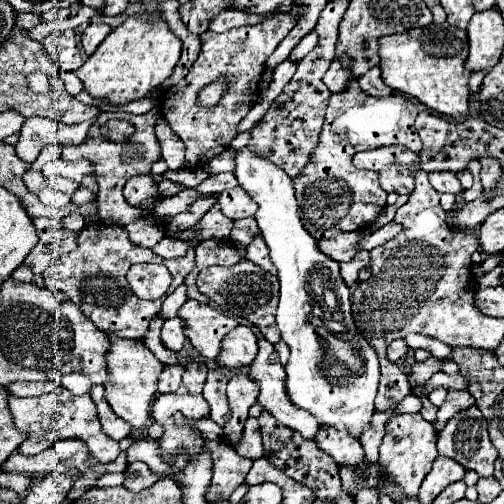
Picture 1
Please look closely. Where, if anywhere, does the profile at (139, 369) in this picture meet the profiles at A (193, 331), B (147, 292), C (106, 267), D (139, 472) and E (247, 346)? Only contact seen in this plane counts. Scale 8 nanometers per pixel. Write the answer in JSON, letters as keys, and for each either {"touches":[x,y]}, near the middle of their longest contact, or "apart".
{"A":"apart","B":"apart","C":{"touches":[124,337]},"D":"apart","E":"apart"}

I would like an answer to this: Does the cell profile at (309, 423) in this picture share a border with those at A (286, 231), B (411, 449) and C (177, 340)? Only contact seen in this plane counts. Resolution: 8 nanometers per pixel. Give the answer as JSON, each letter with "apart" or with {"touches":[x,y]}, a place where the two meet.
{"A":{"touches":[295,404]},"B":"apart","C":"apart"}

